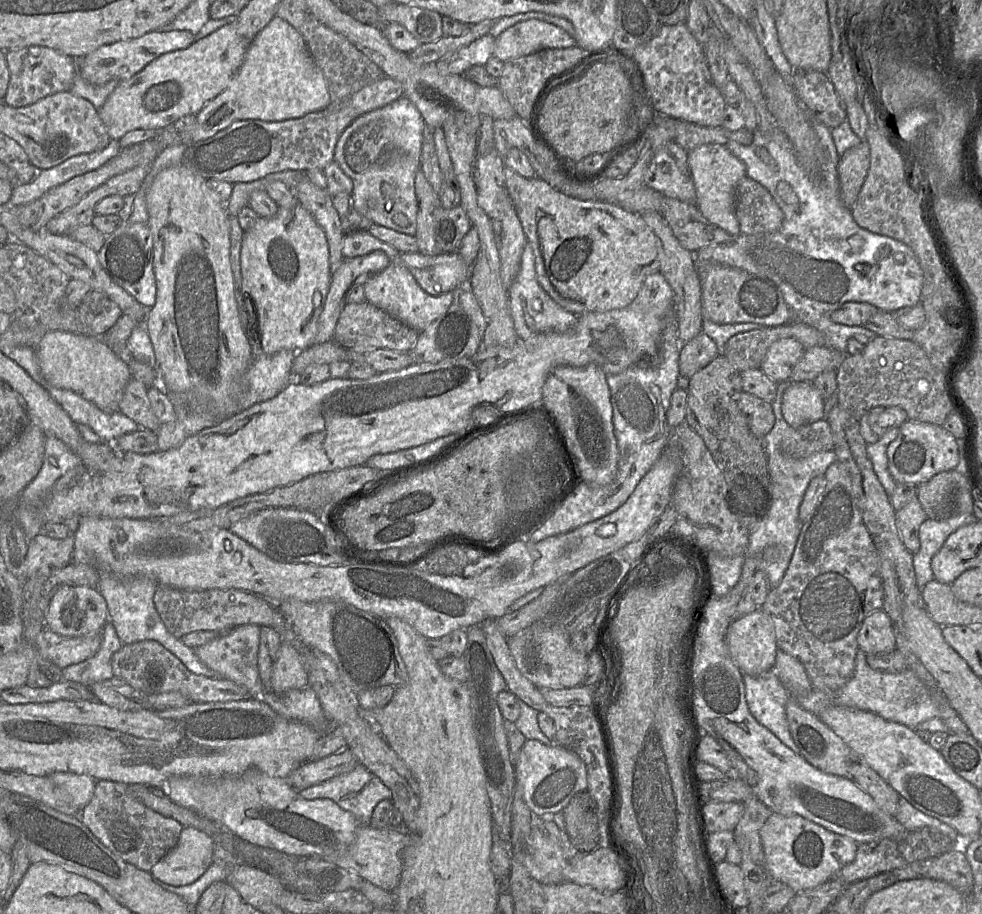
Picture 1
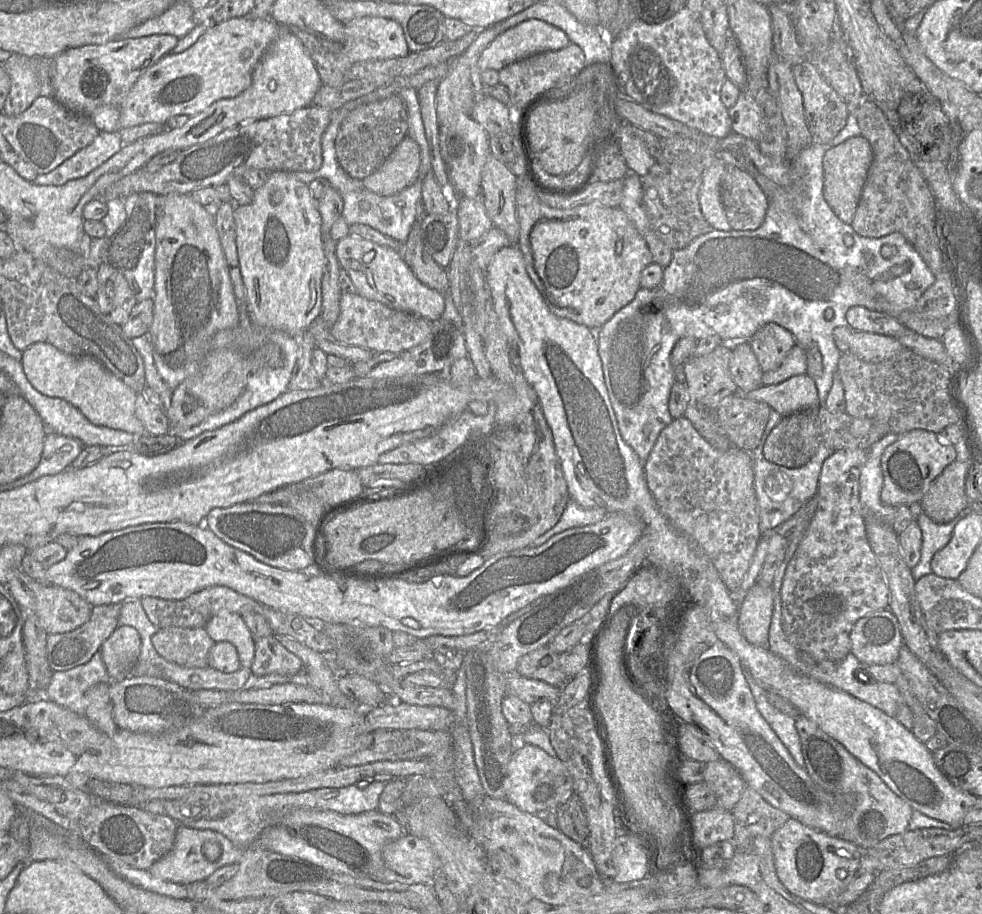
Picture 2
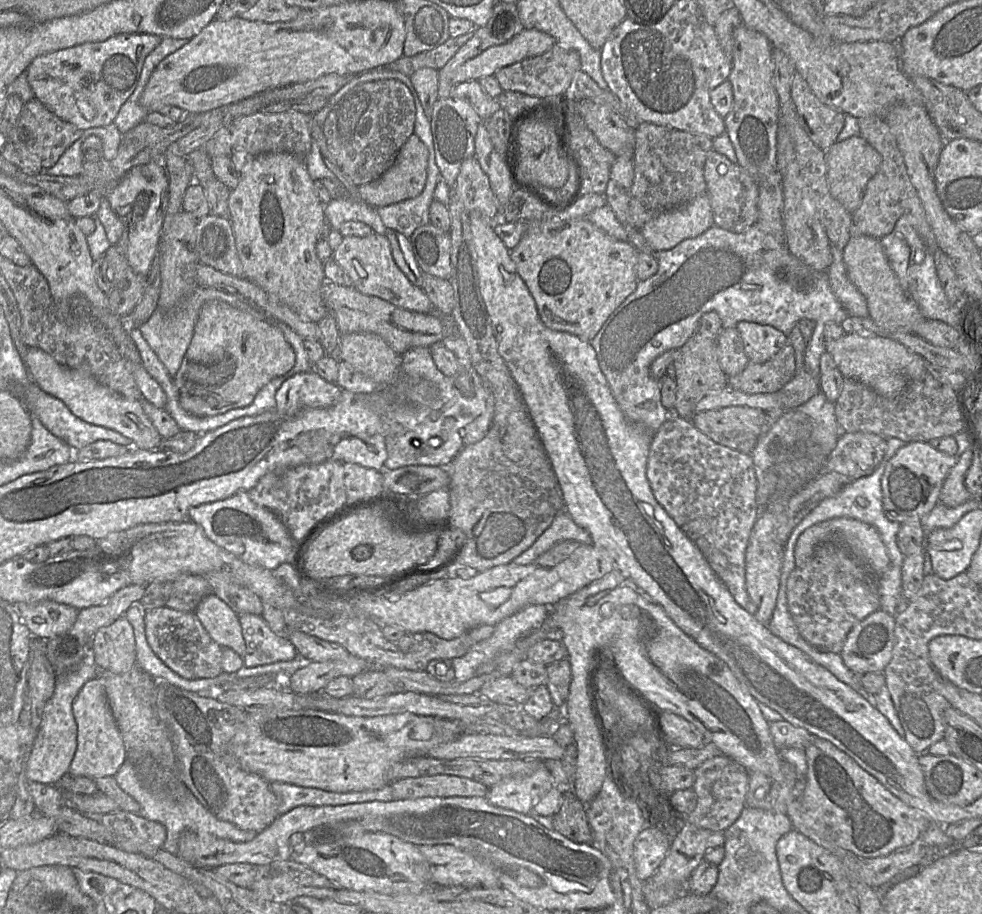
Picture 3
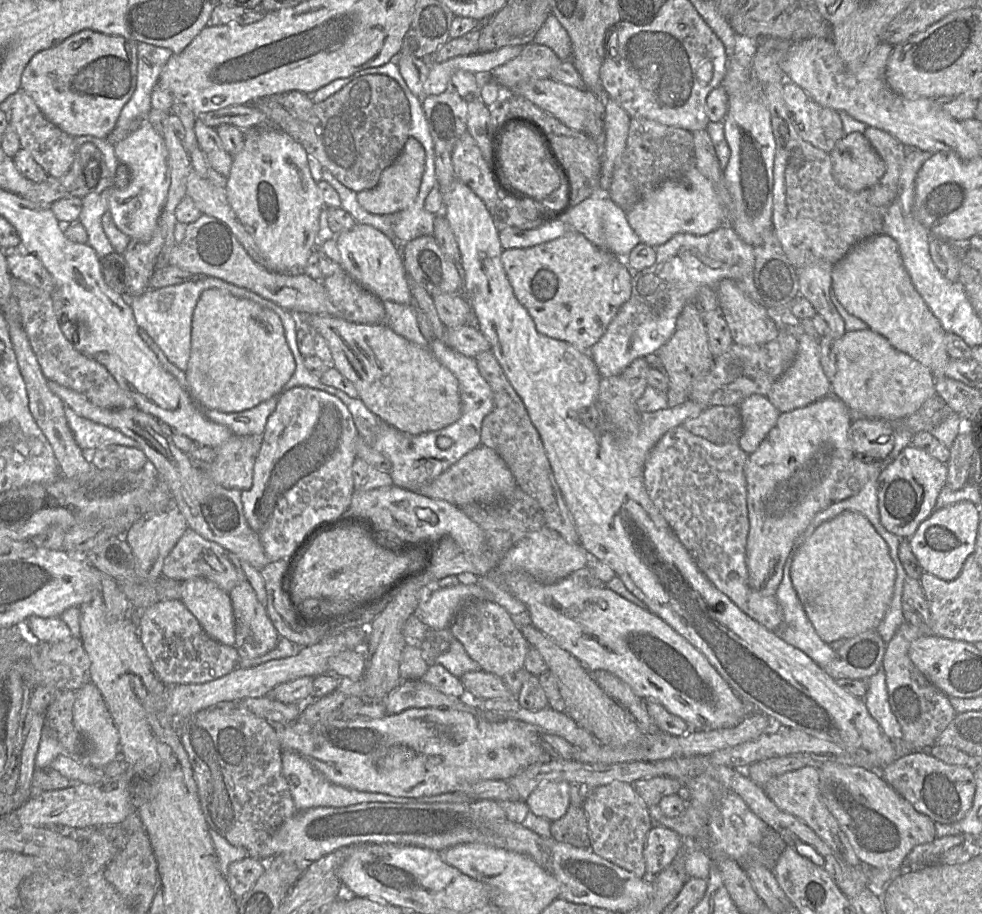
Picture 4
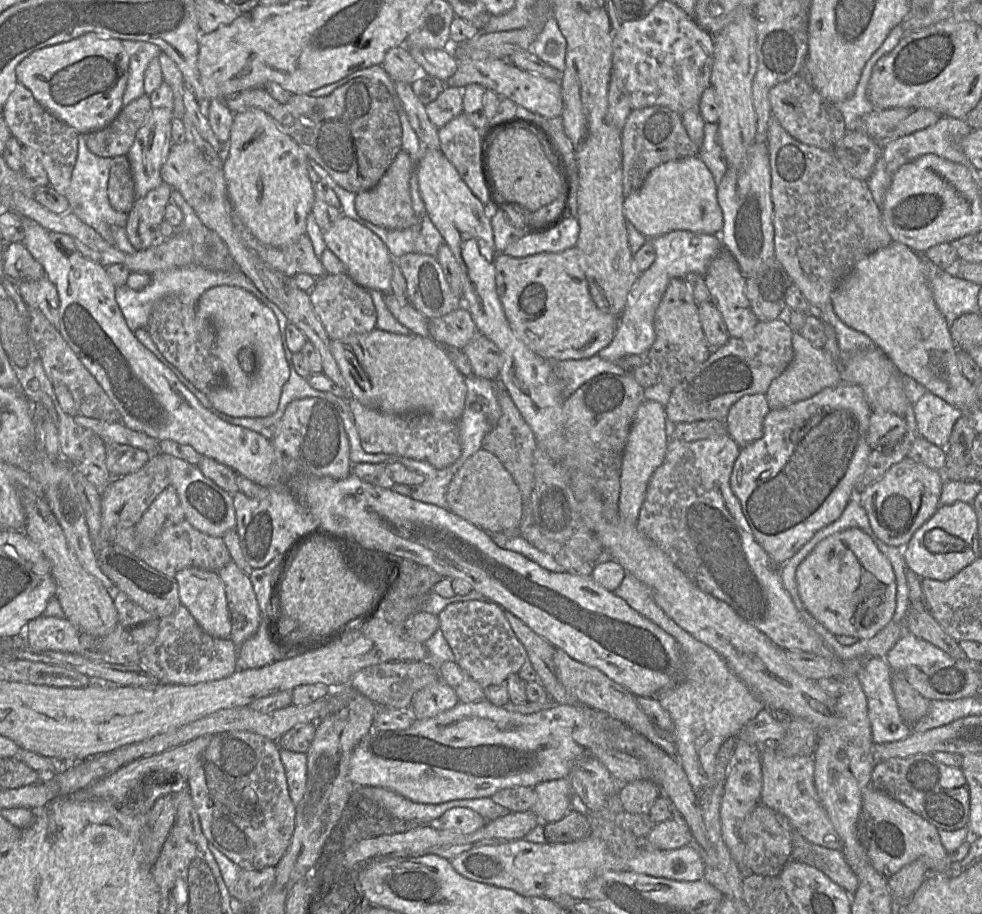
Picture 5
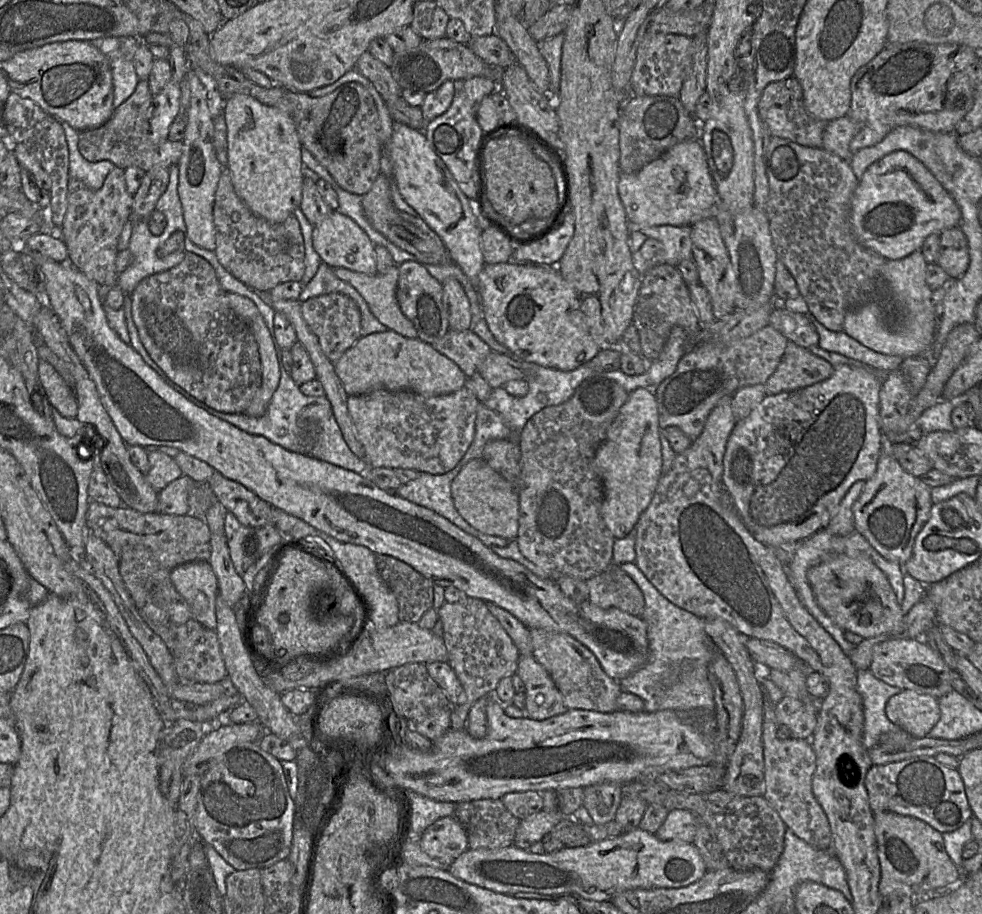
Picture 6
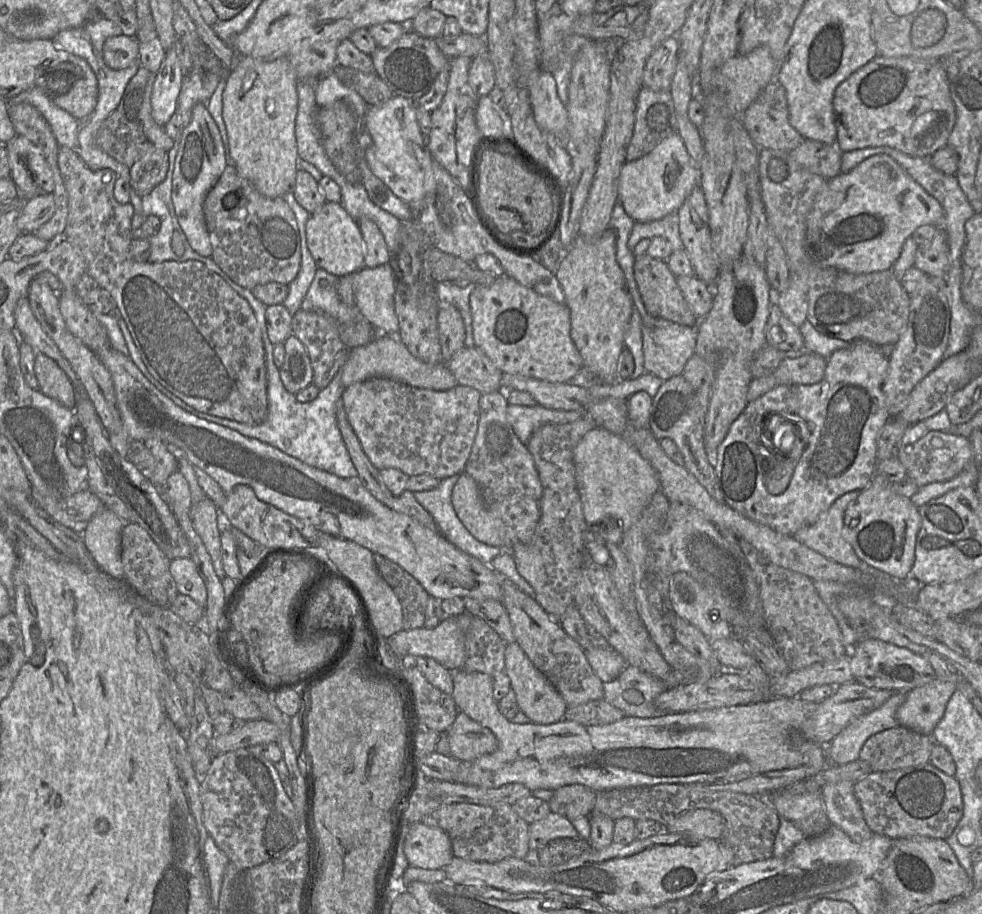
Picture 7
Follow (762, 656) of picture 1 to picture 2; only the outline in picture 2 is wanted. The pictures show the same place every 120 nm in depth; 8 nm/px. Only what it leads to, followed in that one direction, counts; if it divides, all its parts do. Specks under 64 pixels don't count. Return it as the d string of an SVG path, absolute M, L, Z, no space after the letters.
M756 582L739 605L738 627L750 644L768 647L772 613L772 586Z

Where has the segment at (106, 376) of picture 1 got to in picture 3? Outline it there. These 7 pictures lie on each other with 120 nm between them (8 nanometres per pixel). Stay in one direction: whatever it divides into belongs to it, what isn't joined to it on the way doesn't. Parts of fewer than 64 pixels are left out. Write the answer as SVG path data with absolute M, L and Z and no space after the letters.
M37 347L28 348L24 363L32 381L46 393L63 401L78 418L122 434L133 442L134 448L149 451L160 448L163 438L144 413L140 402L122 397L100 384L87 367L65 367Z

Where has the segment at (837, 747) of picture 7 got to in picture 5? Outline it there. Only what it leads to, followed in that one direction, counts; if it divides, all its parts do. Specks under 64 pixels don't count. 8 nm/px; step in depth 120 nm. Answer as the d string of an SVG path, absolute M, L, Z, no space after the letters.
M885 657L870 658L858 673L859 681L867 698L868 717L874 743L888 743L901 740L912 732L912 727L901 717L891 684L891 668Z

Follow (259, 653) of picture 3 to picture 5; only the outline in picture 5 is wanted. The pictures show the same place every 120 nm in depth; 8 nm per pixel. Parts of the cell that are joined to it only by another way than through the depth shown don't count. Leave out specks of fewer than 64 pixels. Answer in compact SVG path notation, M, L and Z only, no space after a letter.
M232 560L217 574L226 594L231 622L230 639L239 648L258 631L261 612L248 575Z

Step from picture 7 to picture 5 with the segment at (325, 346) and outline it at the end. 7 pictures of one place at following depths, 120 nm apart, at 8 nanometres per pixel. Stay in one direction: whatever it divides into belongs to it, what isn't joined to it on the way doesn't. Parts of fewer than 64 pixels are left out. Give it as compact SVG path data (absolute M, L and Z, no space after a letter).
M328 274L317 280L310 300L330 340L370 332L376 326L377 313L368 290L359 286L347 274Z

